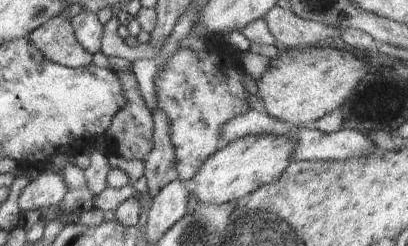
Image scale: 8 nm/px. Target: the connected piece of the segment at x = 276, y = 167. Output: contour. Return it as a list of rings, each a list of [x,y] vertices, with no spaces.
[[[267,133],[240,137],[226,143],[200,166],[191,193],[205,204],[241,201],[260,186],[276,181],[292,159],[293,141],[286,136]]]

